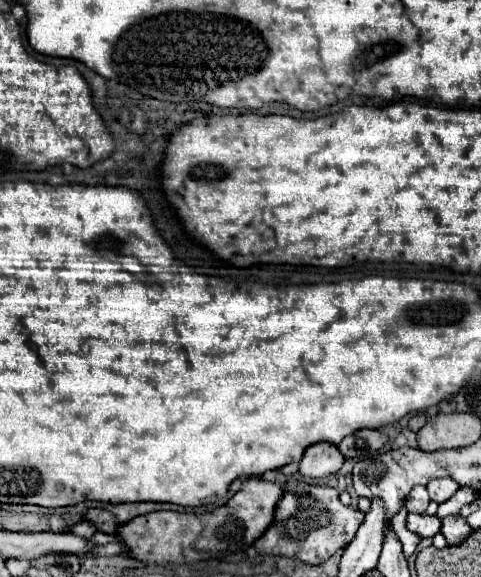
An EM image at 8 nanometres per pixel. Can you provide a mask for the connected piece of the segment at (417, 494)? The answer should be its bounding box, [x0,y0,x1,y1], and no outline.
[408,485,430,513]

